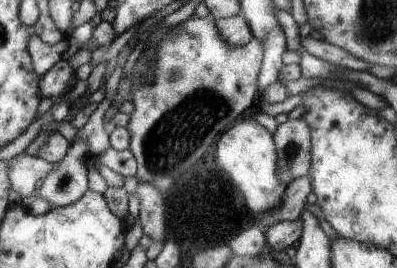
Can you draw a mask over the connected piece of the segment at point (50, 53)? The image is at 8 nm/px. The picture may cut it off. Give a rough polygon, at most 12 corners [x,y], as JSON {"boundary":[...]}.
{"boundary":[[37,35],[27,43],[33,71],[41,77],[81,49],[72,36],[53,46]]}

